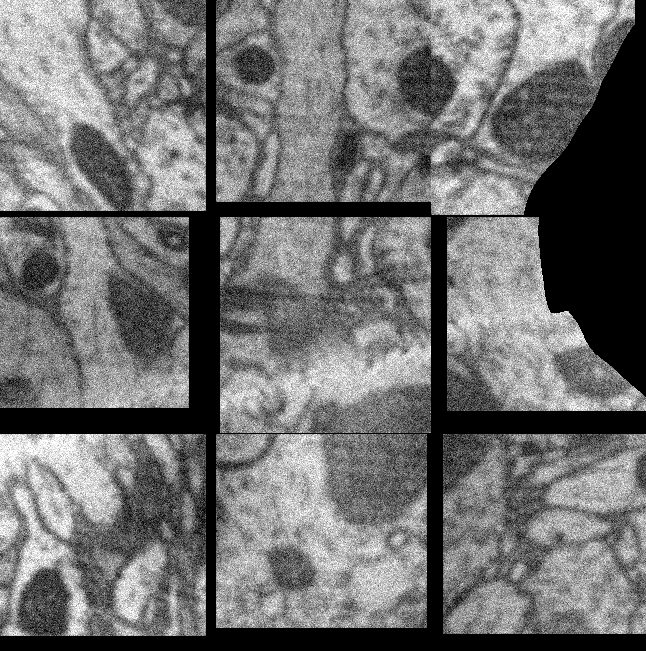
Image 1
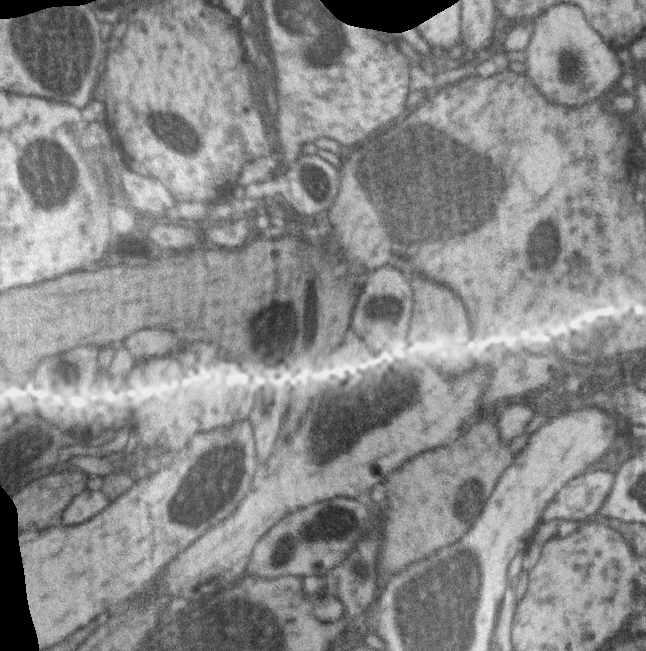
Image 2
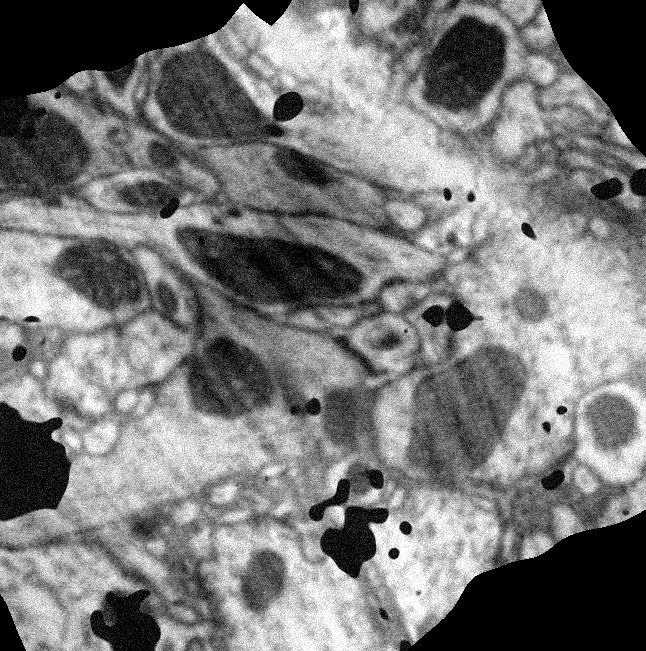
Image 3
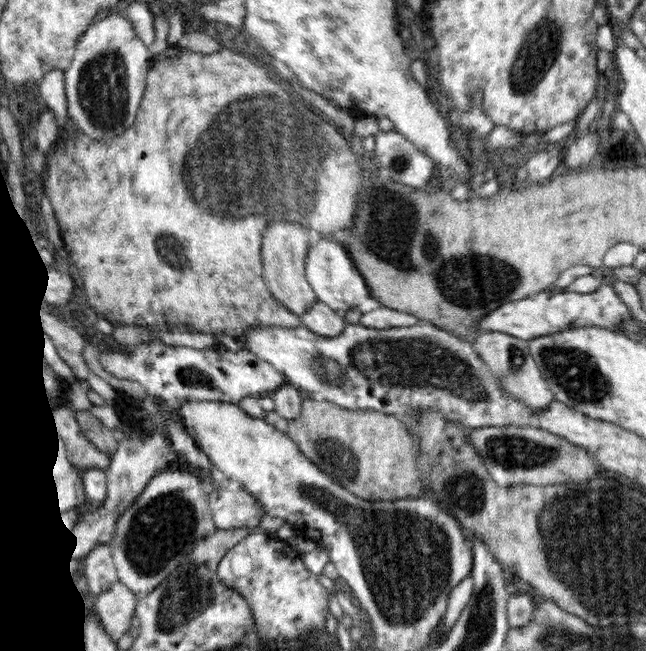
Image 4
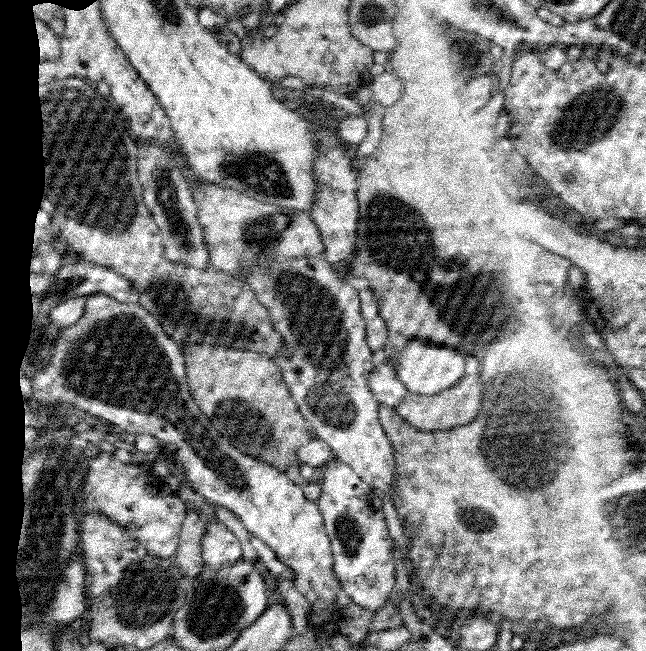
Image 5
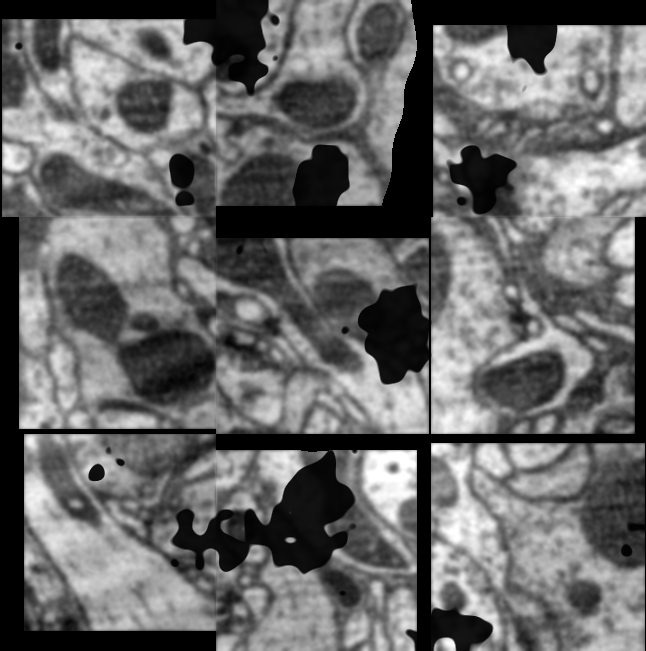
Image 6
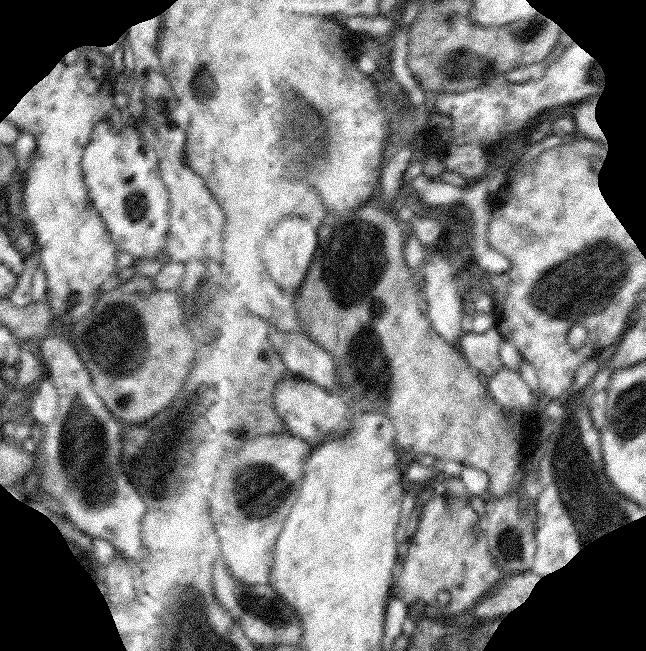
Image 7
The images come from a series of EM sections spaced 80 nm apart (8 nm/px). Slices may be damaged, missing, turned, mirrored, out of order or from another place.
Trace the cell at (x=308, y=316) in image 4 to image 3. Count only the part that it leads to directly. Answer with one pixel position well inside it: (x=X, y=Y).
(x=400, y=297)

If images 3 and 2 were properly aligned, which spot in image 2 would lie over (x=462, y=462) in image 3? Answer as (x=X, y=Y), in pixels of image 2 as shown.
(x=406, y=140)

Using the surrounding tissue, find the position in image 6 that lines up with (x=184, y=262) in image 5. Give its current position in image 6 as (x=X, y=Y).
(x=69, y=130)

